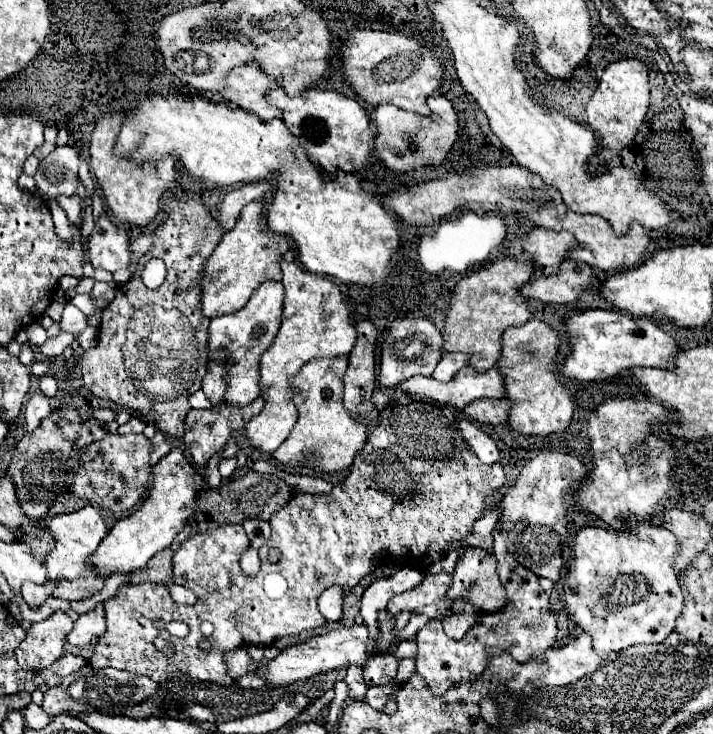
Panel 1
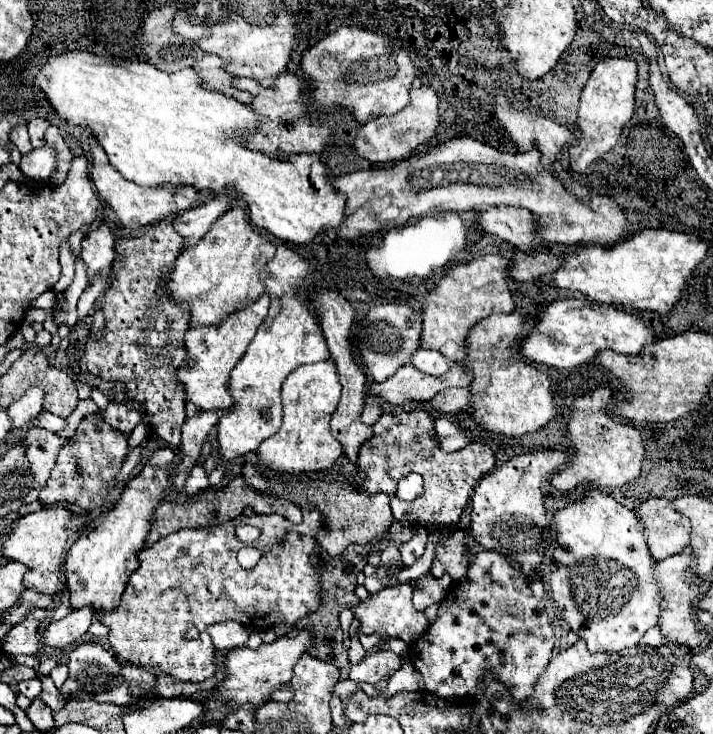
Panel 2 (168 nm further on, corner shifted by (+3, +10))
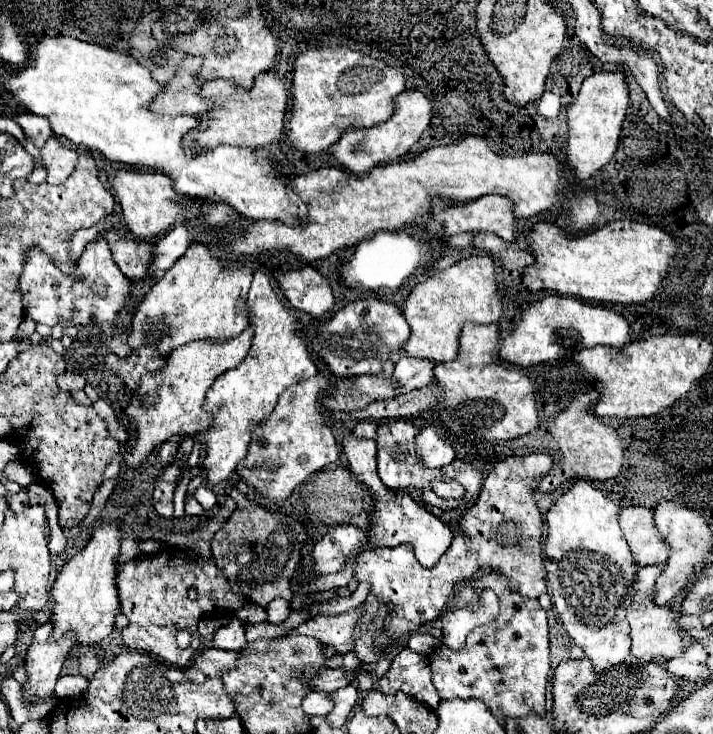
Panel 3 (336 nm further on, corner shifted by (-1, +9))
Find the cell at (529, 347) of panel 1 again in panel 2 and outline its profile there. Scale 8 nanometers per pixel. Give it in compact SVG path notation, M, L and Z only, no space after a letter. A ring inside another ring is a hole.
M495 313L483 319L479 325L475 325L465 341L467 357L461 361L461 365L467 367L469 375L473 377L471 381L471 401L467 407L467 413L473 417L477 425L491 433L507 435L507 437L517 437L525 435L531 431L539 431L545 427L553 417L555 417L555 407L553 407L553 395L551 395L551 383L547 375L539 369L535 369L525 357L519 353L521 345L521 331L523 331L523 317L519 313Z

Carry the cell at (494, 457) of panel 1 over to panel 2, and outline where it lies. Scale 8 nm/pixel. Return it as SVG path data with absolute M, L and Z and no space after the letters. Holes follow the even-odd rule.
M439 417L439 419L435 421L433 431L435 431L435 439L437 439L441 451L453 453L455 449L463 449L463 447L469 443L465 431L459 429L457 425L453 425L453 423L451 423L449 419L445 419L445 417Z

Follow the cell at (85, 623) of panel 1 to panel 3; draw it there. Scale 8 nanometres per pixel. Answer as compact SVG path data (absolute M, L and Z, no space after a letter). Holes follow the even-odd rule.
M69 632L59 640L49 636L45 642L37 642L27 648L25 670L29 676L29 682L23 684L27 698L53 696L55 680L59 678L63 662L69 656L71 648L75 646L75 640L77 640L75 634Z

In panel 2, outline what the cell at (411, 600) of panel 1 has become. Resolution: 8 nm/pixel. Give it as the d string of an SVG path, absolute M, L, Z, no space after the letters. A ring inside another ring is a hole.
M401 583L395 587L385 587L375 595L369 595L365 601L361 601L357 607L351 607L355 613L355 619L359 621L359 629L357 633L377 633L377 635L387 635L387 637L399 637L405 643L413 643L417 641L417 637L421 633L425 633L425 629L429 627L429 621L425 617L425 613L417 613L413 609L411 603L411 585L409 583Z

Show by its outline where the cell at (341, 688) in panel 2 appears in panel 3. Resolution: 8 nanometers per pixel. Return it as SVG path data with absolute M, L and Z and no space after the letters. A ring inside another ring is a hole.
M311 692L303 698L303 710L307 716L327 716L333 706L335 702L327 692Z

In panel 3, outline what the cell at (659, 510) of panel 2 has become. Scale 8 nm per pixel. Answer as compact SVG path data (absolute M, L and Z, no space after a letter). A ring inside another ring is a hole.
M627 506L621 510L621 530L637 558L639 566L665 564L669 558L669 544L653 522L653 508Z

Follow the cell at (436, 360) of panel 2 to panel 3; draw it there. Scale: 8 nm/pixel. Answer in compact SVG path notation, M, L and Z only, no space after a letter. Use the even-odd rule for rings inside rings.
M403 356L401 360L397 360L393 380L397 382L401 394L407 394L411 390L431 384L435 380L433 366L435 364L431 360L421 360L421 358L411 358L411 356Z

